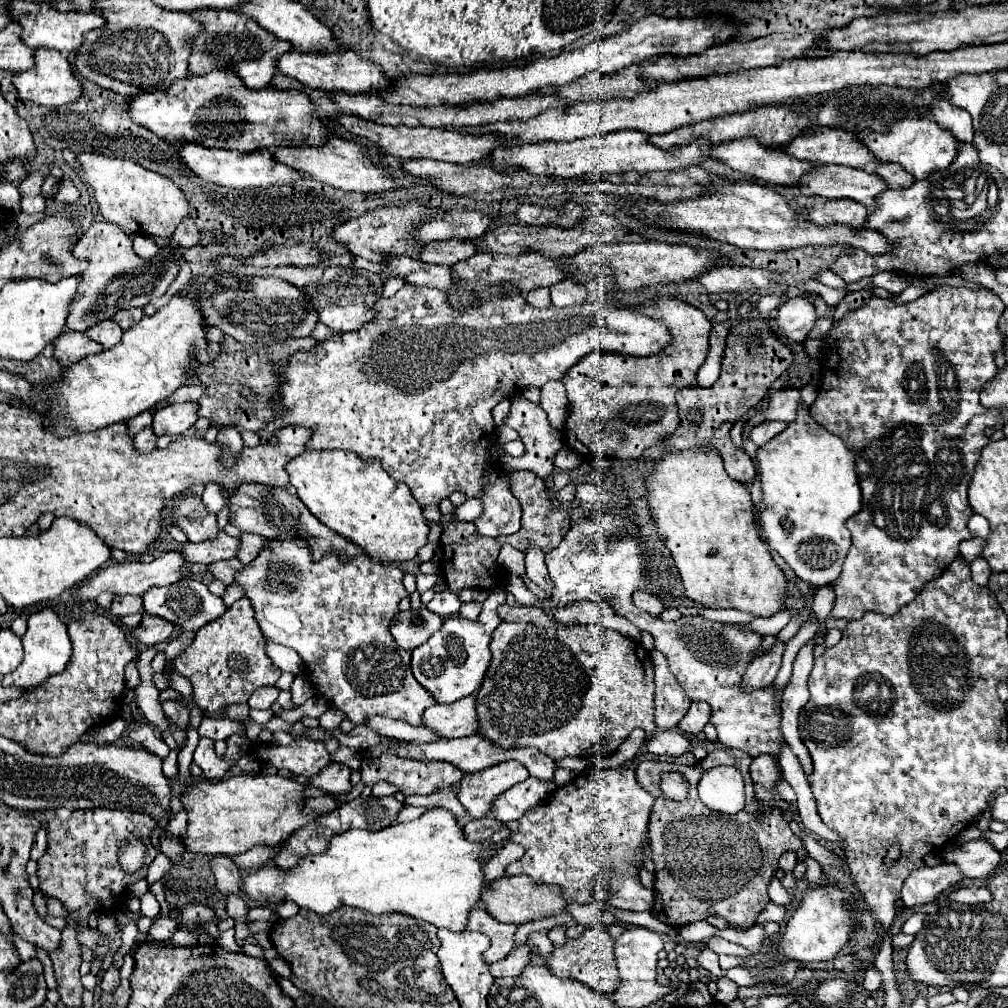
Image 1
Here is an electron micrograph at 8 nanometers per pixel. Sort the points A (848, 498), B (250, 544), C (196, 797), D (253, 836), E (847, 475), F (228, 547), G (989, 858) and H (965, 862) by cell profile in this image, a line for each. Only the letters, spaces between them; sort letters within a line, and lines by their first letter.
A E
B
C D
F
G H

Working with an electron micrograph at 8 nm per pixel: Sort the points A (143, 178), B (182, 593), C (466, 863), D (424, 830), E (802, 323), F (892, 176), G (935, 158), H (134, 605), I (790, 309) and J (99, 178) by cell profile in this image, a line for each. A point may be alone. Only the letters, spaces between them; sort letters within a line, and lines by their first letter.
A J
B
C D
E I
F
G
H

